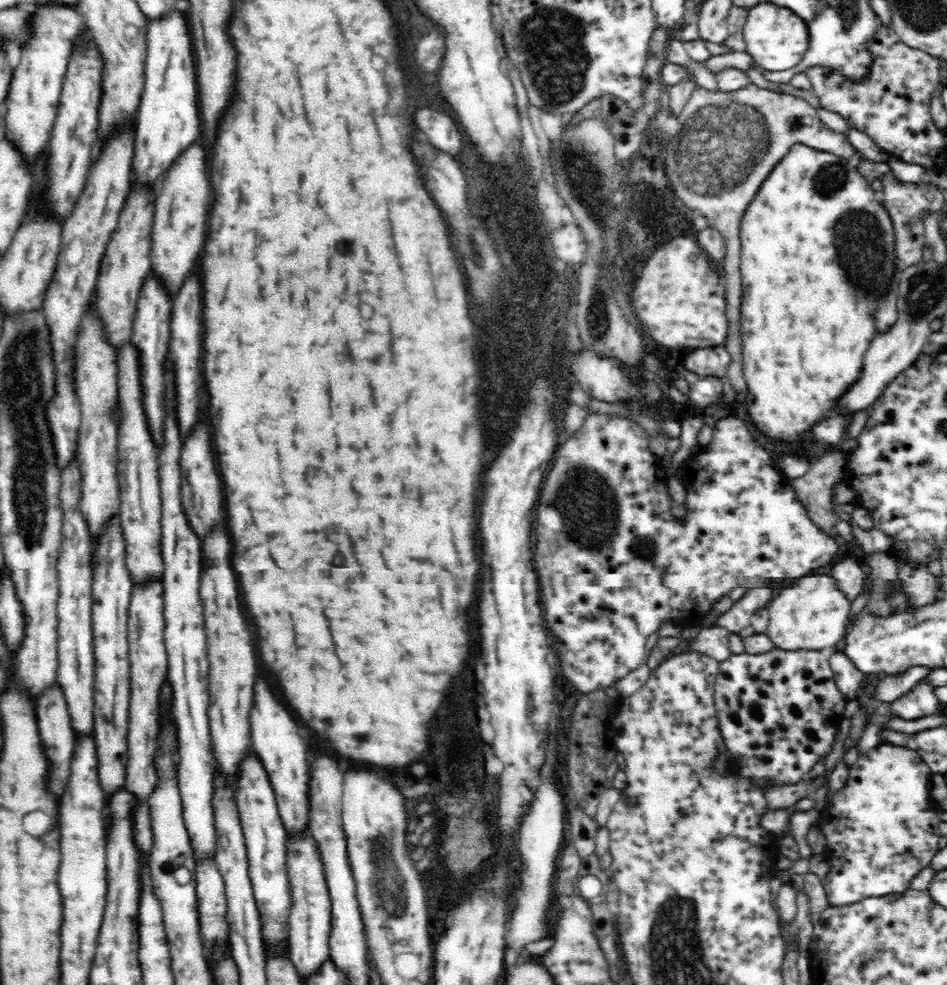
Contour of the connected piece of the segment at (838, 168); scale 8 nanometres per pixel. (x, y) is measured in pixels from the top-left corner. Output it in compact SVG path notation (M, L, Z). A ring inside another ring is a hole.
M796 143L796 144L794 144L794 146L792 146L792 148L791 148L791 150L790 150L790 151L788 151L788 152L787 152L787 154L786 154L786 155L784 155L784 156L783 156L783 159L782 159L782 160L780 160L780 162L779 162L779 163L778 163L778 164L776 164L776 166L775 166L775 167L774 167L774 168L773 168L773 169L772 169L772 170L771 170L771 174L770 174L770 176L768 176L768 180L764 180L764 184L762 184L762 186L761 186L761 187L760 187L760 188L759 188L759 191L758 191L758 192L756 192L756 196L755 196L755 198L754 198L754 200L752 200L752 204L750 204L750 206L748 206L748 212L744 212L744 224L740 224L740 242L742 242L742 254L740 254L740 260L742 260L742 262L740 262L740 270L742 270L742 280L744 280L744 296L742 296L742 340L744 340L744 348L742 348L742 356L744 356L744 378L746 378L746 382L748 382L748 392L750 392L750 396L748 396L748 410L750 410L750 416L752 416L752 420L754 420L754 422L756 422L756 424L758 424L758 426L760 426L760 428L762 428L762 430L764 430L764 432L766 432L766 434L770 434L770 436L774 436L774 438L784 438L784 440L790 440L790 442L800 442L800 440L802 440L802 436L804 436L804 432L806 432L806 430L808 430L808 428L810 428L810 426L814 426L814 424L816 424L816 422L818 422L818 420L820 420L820 416L822 416L822 414L824 414L824 412L828 412L828 410L830 410L830 406L832 406L832 404L834 404L834 402L836 402L836 400L838 400L838 398L840 398L840 396L842 396L842 394L844 394L844 392L846 392L846 390L848 390L848 386L850 386L850 384L854 384L854 382L856 382L856 380L858 380L858 376L860 376L860 370L862 370L862 358L864 358L864 352L866 352L866 350L868 350L868 348L869 348L869 347L870 347L870 344L871 344L871 342L872 342L872 340L870 340L870 336L872 336L872 339L874 339L874 338L875 338L875 336L876 336L876 334L877 334L877 333L878 333L878 331L877 331L877 329L876 329L876 328L875 328L875 322L874 322L874 319L875 319L875 312L876 312L876 307L878 307L878 306L879 306L879 304L880 304L880 300L882 300L882 298L883 298L883 296L884 296L884 294L886 294L886 290L888 290L888 286L890 286L890 282L892 282L892 281L893 281L893 280L894 280L894 276L895 276L895 273L896 273L896 260L897 260L897 253L896 253L896 252L895 252L895 230L894 230L894 227L893 227L893 222L892 222L892 219L891 219L891 218L890 218L890 215L889 215L889 214L888 214L888 211L887 211L887 210L886 210L886 209L885 209L885 208L884 208L884 207L883 207L883 205L881 205L881 204L880 204L880 203L878 203L878 202L877 202L877 201L876 201L876 199L874 199L874 193L875 193L875 192L874 192L874 191L872 191L872 187L871 187L871 181L870 181L870 180L869 180L869 179L868 179L868 178L866 178L866 177L864 177L864 175L862 175L862 173L860 173L860 171L858 171L858 168L857 168L857 166L856 166L856 165L855 165L855 163L854 163L854 160L850 160L850 159L845 159L845 158L842 158L842 157L840 157L840 156L838 156L838 155L833 155L833 154L832 154L832 153L829 153L829 152L826 152L826 151L817 151L817 150L816 150L816 149L813 149L813 148L810 148L810 147L806 147L806 146L804 146L804 144L802 144L802 143ZM834 228L838 228L838 254L836 254L836 252L834 252Z

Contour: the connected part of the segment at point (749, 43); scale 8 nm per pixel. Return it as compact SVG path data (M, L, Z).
M762 2L749 9L743 26L745 51L755 60L755 64L770 72L794 68L808 48L807 24L795 12Z

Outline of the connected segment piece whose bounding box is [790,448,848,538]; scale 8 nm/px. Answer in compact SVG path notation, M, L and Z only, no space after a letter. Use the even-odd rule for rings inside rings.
M834 448L811 464L810 471L805 476L790 480L790 484L795 488L797 497L804 504L811 520L819 528L822 528L823 532L832 533L836 538L838 538L835 530L836 524L842 520L842 516L840 516L840 512L836 510L836 506L834 505L832 490L835 485L842 482L847 457L848 455L845 451Z

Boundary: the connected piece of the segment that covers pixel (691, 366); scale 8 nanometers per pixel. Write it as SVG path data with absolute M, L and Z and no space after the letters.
M722 346L718 348L704 348L704 350L694 350L686 358L686 370L694 372L700 376L716 376L725 378L730 364L730 356Z

